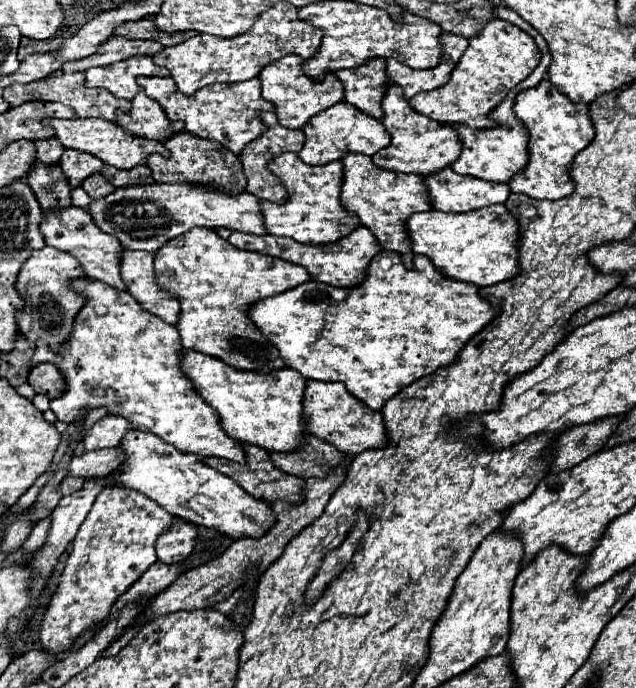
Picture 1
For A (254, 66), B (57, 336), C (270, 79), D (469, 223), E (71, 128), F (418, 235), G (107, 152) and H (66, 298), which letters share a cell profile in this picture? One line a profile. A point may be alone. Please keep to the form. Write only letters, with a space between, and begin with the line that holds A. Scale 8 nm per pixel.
A
B H
C
D F
E G

